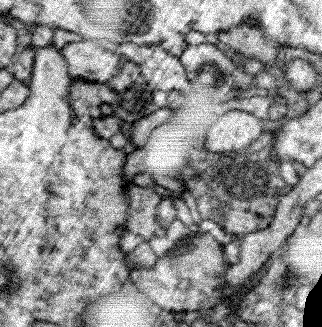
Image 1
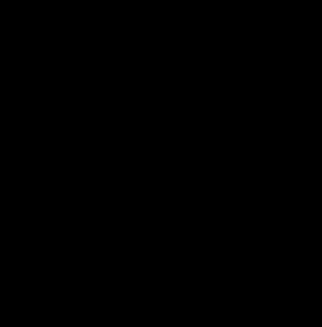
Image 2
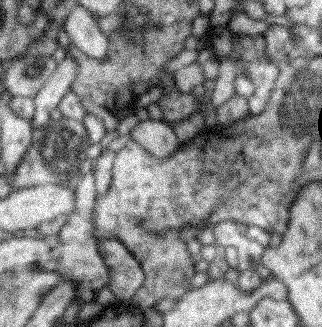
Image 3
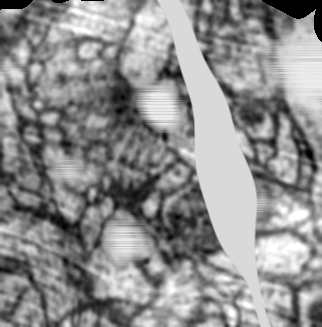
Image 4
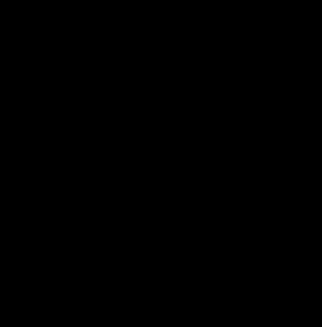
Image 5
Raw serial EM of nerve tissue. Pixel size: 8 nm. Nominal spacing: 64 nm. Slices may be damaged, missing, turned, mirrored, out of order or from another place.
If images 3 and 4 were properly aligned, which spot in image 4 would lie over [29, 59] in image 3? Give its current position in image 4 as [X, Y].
[252, 102]

